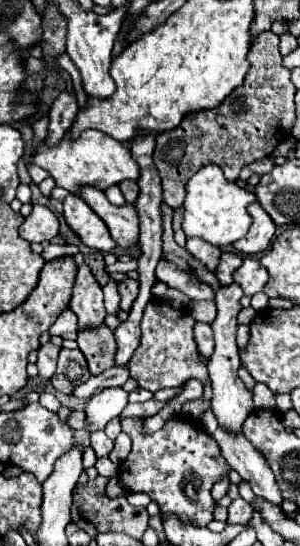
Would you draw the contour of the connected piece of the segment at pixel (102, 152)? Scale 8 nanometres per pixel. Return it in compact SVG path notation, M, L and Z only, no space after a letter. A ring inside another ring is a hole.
M84 131L78 139L64 137L62 143L52 149L42 143L34 153L34 161L42 169L48 169L58 187L64 187L72 195L80 195L80 189L84 185L106 191L108 187L118 185L120 181L136 181L140 177L140 169L132 159L130 149L116 139L102 135L100 131Z

